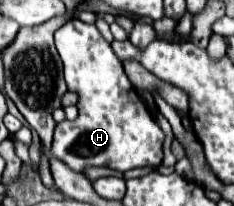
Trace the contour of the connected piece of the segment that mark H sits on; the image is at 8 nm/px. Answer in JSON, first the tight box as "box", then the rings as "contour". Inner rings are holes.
{"box":[50,18,164,172],"contour":[[[74,18],[74,20],[66,22],[60,30],[56,30],[54,40],[56,40],[58,54],[64,62],[64,78],[66,78],[68,90],[78,92],[80,100],[76,104],[78,118],[72,122],[56,124],[50,154],[54,158],[58,158],[60,162],[64,162],[74,172],[84,172],[88,166],[108,166],[108,168],[114,168],[120,172],[126,172],[130,168],[140,168],[140,166],[158,168],[162,164],[162,156],[164,156],[162,154],[164,132],[160,130],[160,126],[154,122],[154,118],[146,110],[136,88],[130,84],[130,80],[122,68],[122,62],[116,58],[110,44],[106,40],[102,40],[102,34],[98,32],[98,28],[94,24],[84,24],[82,20]]]}

